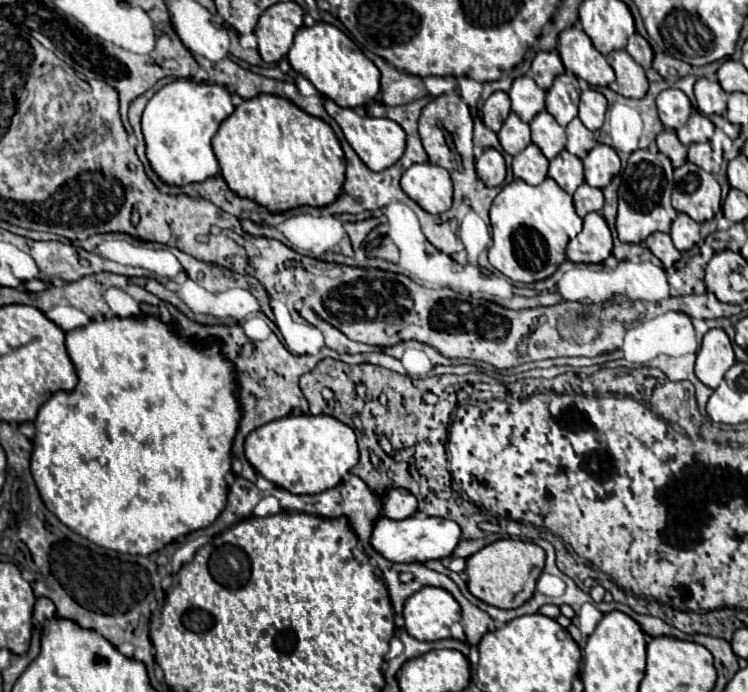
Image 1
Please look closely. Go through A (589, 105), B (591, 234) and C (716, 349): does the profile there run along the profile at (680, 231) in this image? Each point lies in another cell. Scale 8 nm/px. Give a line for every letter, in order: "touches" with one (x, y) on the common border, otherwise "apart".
A: apart
B: apart
C: apart

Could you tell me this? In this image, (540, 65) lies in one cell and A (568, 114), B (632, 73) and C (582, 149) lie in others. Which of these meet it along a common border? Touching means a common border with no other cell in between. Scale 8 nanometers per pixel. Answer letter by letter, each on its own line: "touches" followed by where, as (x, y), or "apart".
A: touches (554, 80)
B: apart
C: apart

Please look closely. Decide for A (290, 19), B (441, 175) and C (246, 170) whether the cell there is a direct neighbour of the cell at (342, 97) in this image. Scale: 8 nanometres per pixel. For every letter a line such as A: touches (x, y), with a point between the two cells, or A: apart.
A: touches (293, 40)
B: apart
C: apart

